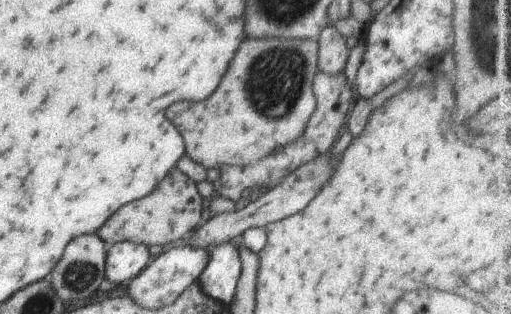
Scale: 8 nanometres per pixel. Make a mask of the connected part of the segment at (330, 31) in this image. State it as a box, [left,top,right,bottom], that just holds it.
[317,25,351,75]

